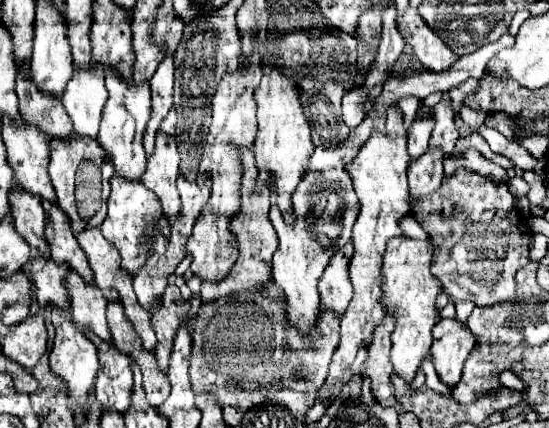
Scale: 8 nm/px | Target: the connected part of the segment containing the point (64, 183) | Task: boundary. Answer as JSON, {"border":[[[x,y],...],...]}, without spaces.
{"border":[[[73,135],[65,143],[63,141],[49,141],[51,145],[51,163],[49,163],[49,175],[53,181],[53,187],[57,191],[57,205],[67,213],[67,217],[73,221],[77,217],[75,207],[75,173],[81,163],[95,163],[103,165],[103,149],[99,149],[99,143],[91,137],[79,137]]]}

